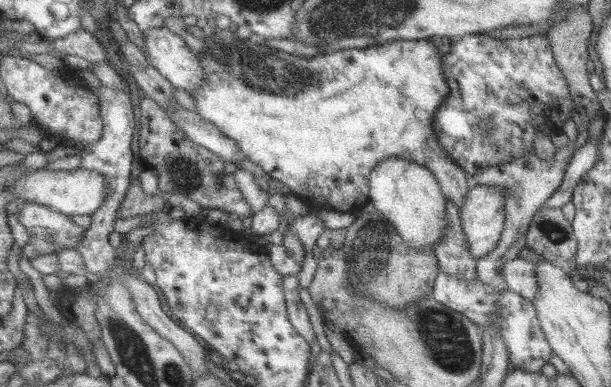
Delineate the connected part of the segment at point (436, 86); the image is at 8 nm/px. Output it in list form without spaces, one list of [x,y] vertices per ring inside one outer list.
[[[213,28],[208,32],[211,37],[211,50],[208,50],[208,55],[201,55],[201,63],[203,63],[203,69],[205,69],[205,73],[207,74],[205,74],[201,88],[197,93],[194,93],[196,112],[200,114],[202,119],[211,121],[211,124],[214,124],[220,131],[223,131],[223,134],[237,142],[248,160],[259,165],[268,175],[281,180],[283,184],[289,186],[292,193],[301,197],[308,207],[311,207],[314,201],[316,205],[329,206],[329,208],[335,208],[343,212],[359,213],[362,210],[369,209],[371,204],[371,172],[373,172],[373,169],[379,163],[391,157],[409,159],[420,165],[425,165],[438,180],[443,197],[453,202],[457,206],[457,209],[465,201],[467,192],[471,188],[469,179],[465,176],[465,170],[460,169],[448,157],[446,151],[442,149],[442,145],[438,143],[438,139],[434,135],[434,129],[432,129],[432,126],[435,125],[435,115],[440,104],[450,95],[450,83],[446,81],[446,77],[442,73],[441,58],[439,58],[441,51],[433,43],[434,37],[420,40],[397,40],[375,47],[349,48],[333,53],[318,53],[316,56],[307,58],[307,56],[299,57],[270,46],[267,47],[267,41],[263,38],[259,39],[257,43],[243,41],[243,39],[235,37],[235,32],[229,28],[224,30]]]

